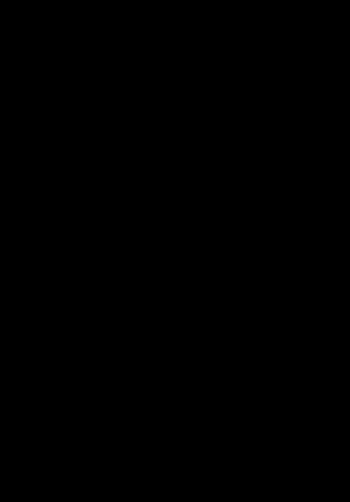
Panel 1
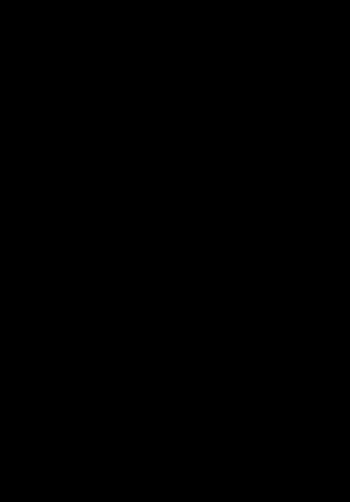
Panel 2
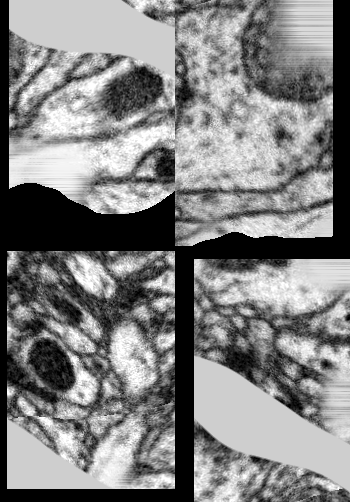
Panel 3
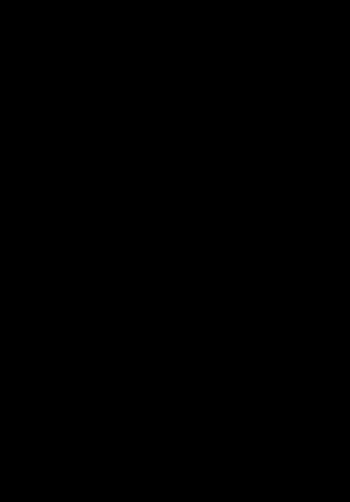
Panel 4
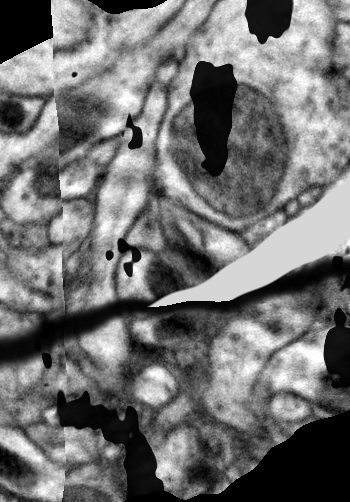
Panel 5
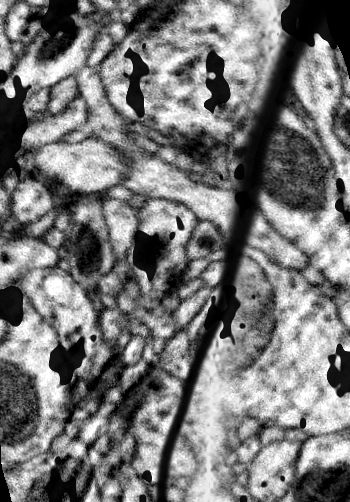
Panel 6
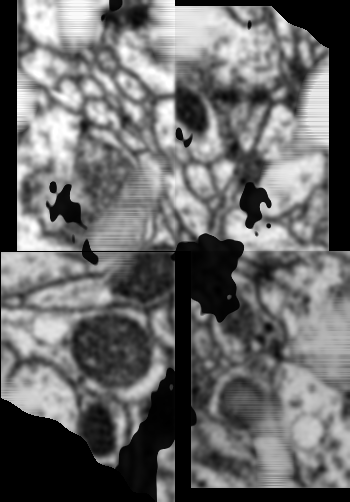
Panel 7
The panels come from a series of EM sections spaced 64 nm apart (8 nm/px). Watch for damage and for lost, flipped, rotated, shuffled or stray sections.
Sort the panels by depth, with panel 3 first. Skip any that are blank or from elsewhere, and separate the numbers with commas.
3, 5, 6, 7

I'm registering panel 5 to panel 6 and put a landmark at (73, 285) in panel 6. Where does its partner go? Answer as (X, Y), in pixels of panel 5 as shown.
(220, 335)

